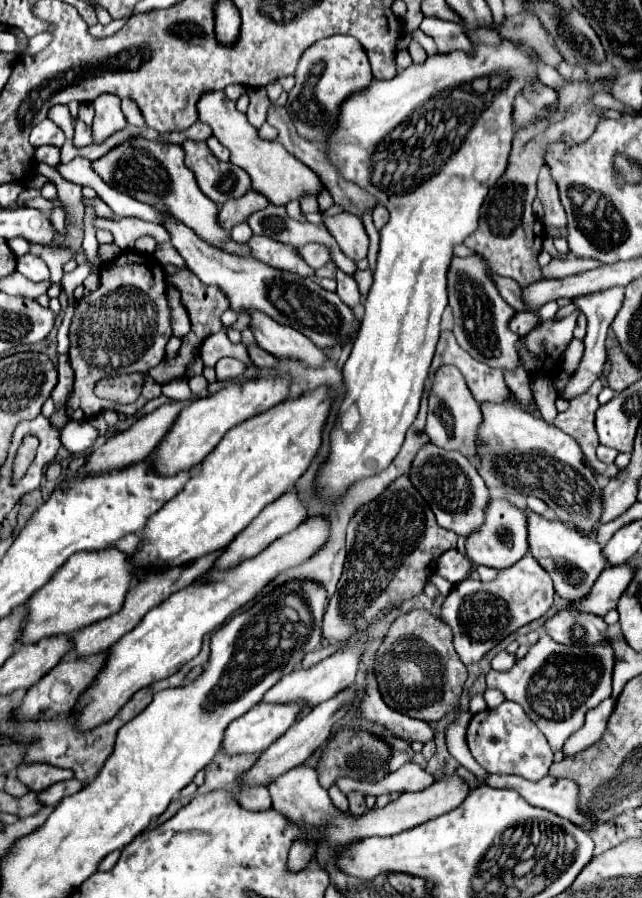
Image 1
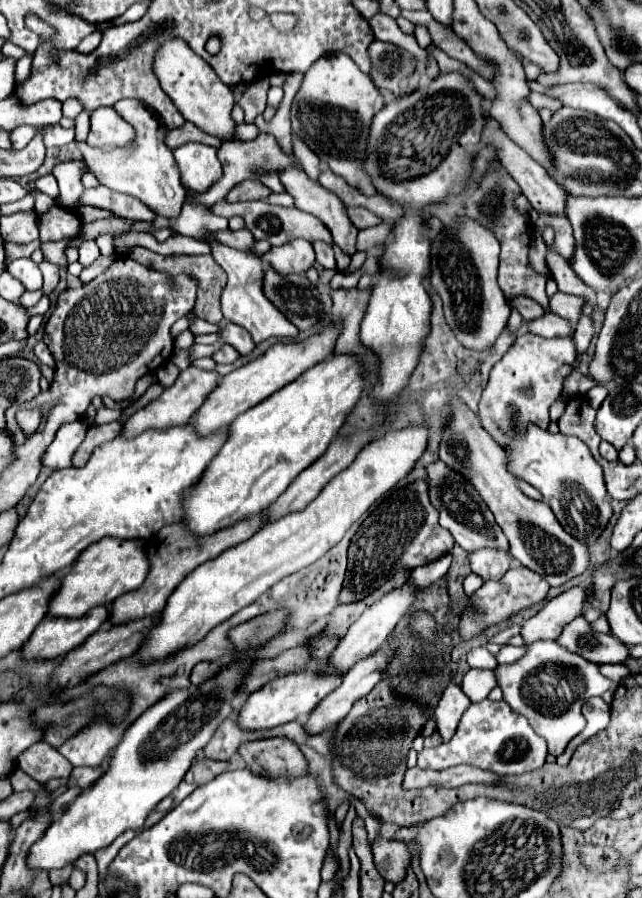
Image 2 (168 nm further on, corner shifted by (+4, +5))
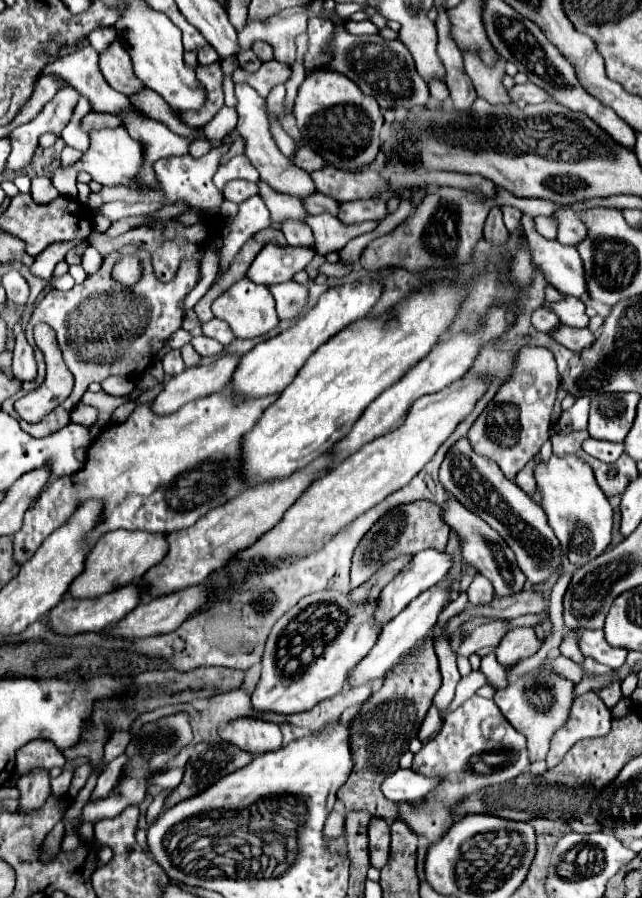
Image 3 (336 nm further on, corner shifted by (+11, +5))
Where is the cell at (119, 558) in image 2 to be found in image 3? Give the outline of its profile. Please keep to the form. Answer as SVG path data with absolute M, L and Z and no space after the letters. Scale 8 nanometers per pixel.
M116 529L108 531L98 539L98 543L92 547L92 551L86 557L86 565L82 575L78 575L70 587L70 593L80 599L90 599L90 597L100 597L108 591L114 591L116 587L124 587L134 579L142 579L142 575L160 563L164 555L168 553L168 541L166 533L148 533L148 531L126 531L126 529Z

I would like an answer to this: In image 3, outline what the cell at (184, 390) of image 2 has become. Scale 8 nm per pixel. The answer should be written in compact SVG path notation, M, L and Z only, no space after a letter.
M226 353L218 361L210 365L196 365L180 375L174 375L164 389L154 399L156 413L174 413L184 403L198 399L200 395L208 395L212 391L222 391L230 381L240 363L238 355Z

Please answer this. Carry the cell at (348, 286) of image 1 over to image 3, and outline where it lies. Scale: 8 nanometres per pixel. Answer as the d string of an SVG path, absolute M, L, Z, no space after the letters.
M286 219L280 223L280 231L286 237L288 245L314 245L312 231L308 231L308 225L296 219Z

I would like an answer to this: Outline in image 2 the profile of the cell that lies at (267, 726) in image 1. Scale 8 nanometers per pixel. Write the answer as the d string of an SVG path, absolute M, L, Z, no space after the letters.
M315 635L315 639L313 639L315 651L313 651L313 657L311 657L311 663L307 665L307 669L301 673L291 673L281 679L275 679L275 681L263 685L259 691L251 693L237 715L237 727L241 731L257 731L257 729L273 729L273 727L285 725L289 721L307 719L307 715L313 711L313 707L341 683L339 675L319 675L319 669L329 659L333 647L337 647L337 639L327 639L327 637Z

